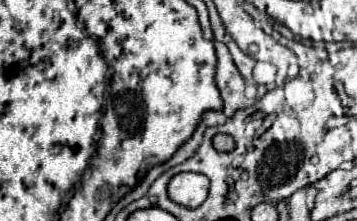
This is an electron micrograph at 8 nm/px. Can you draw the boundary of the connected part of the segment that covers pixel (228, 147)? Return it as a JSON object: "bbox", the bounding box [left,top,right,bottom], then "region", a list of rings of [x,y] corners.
{"bbox":[213,134,235,152],"region":[[[217,134],[213,138],[213,146],[219,152],[231,152],[231,150],[235,150],[235,140],[231,136],[227,136],[227,134]]]}

